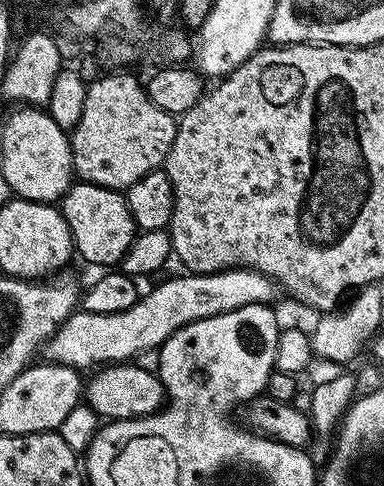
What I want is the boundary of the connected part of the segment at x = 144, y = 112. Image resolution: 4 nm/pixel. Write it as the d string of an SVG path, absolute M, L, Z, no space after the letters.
M110 71L91 80L84 95L84 112L80 123L69 134L75 174L81 180L125 191L148 171L163 168L168 151L176 139L178 122L175 114L160 111L148 99L145 84L130 73Z

